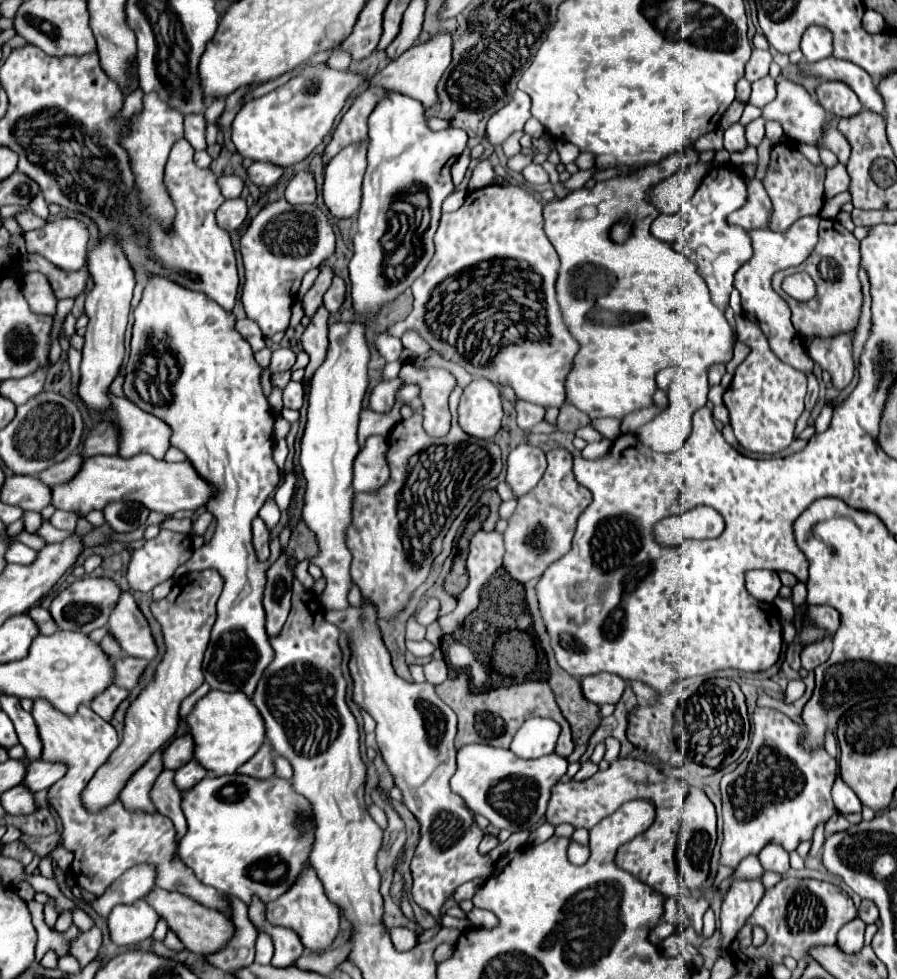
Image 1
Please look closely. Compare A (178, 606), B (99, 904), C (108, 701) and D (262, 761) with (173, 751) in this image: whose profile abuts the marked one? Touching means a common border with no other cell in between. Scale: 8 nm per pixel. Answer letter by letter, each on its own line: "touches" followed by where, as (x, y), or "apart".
A: touches (168, 743)
B: apart
C: apart
D: apart

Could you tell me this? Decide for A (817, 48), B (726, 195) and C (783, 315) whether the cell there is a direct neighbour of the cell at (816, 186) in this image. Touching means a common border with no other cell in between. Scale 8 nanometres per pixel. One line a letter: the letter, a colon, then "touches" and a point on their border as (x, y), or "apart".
A: apart
B: apart
C: touches (791, 224)

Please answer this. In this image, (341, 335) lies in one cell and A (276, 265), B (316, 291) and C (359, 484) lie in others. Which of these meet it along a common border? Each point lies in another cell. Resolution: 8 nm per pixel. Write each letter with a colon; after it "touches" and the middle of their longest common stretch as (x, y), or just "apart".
A: apart
B: apart
C: touches (352, 472)

